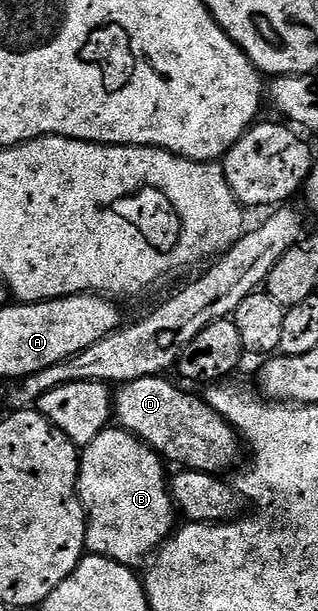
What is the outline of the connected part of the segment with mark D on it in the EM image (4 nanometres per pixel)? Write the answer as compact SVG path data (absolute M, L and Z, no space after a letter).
M168 376L148 377L147 379L135 379L120 386L115 393L115 421L128 433L133 433L143 443L147 443L166 462L174 461L177 467L215 473L228 474L228 469L236 463L243 453L243 441L238 430L225 417L221 417L210 407L204 396L188 393L177 385L169 382Z

